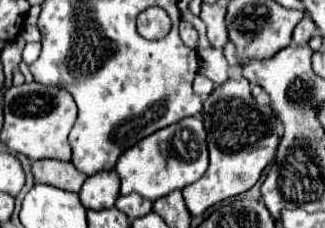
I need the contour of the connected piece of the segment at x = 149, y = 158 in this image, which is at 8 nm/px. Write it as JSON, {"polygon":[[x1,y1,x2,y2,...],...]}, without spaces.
{"polygon":[[186,117,174,125,152,133,148,139,142,139,132,149,120,155,116,163,116,173,120,175,120,195,140,193,150,201,156,201,176,189,198,181,208,167,208,149,206,149,206,131,198,117]]}

